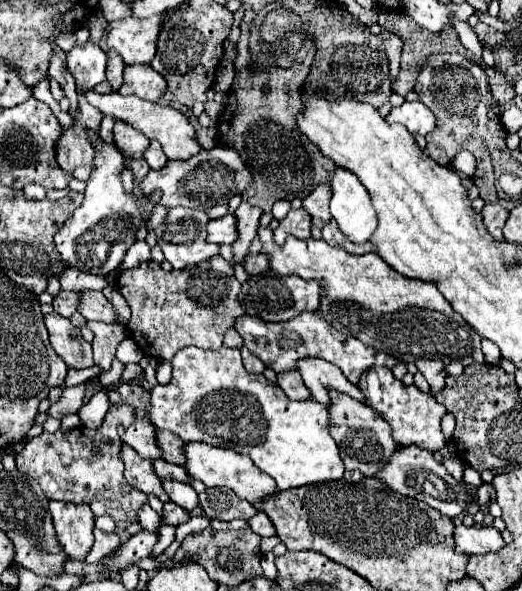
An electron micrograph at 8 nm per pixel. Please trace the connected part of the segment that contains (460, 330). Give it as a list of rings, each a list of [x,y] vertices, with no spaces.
[[[259,227],[257,237],[263,245],[261,253],[269,255],[269,265],[279,275],[297,275],[301,279],[315,279],[323,287],[323,295],[319,301],[319,311],[331,327],[337,331],[343,331],[345,335],[355,335],[355,339],[375,347],[377,351],[383,351],[387,355],[393,355],[397,361],[403,363],[415,363],[417,359],[441,359],[443,363],[459,361],[463,365],[471,363],[485,363],[483,351],[481,351],[481,335],[465,323],[465,319],[453,311],[453,307],[443,299],[435,283],[417,281],[399,275],[393,267],[389,267],[377,253],[365,253],[365,255],[349,255],[341,247],[331,247],[323,239],[297,239],[293,235],[287,237],[285,245],[277,245],[273,241],[273,233],[269,227]]]

